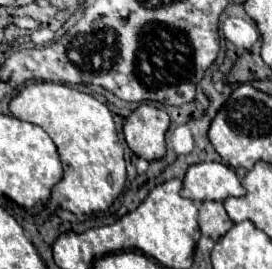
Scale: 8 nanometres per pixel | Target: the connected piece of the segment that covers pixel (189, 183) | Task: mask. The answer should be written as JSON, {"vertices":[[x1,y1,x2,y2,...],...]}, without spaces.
{"vertices":[[202,162,188,168,182,180,182,196,192,202,224,200,228,196,244,196,236,172,220,162]]}

